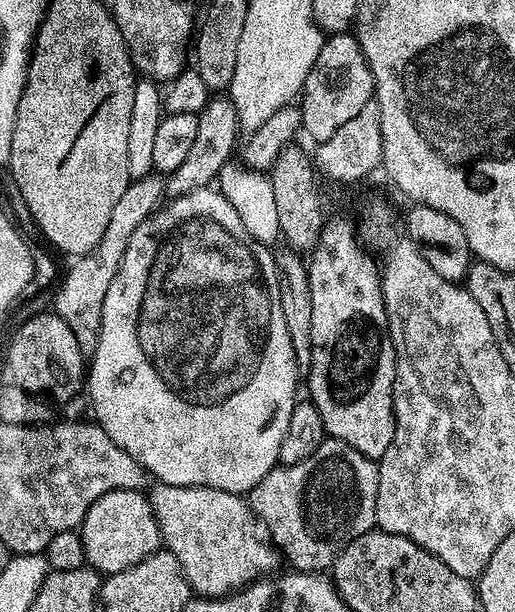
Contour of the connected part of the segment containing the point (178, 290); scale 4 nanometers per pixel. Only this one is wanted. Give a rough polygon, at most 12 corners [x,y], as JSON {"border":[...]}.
{"border":[[137,226],[85,392],[161,484],[250,493],[297,403],[275,252]]}

